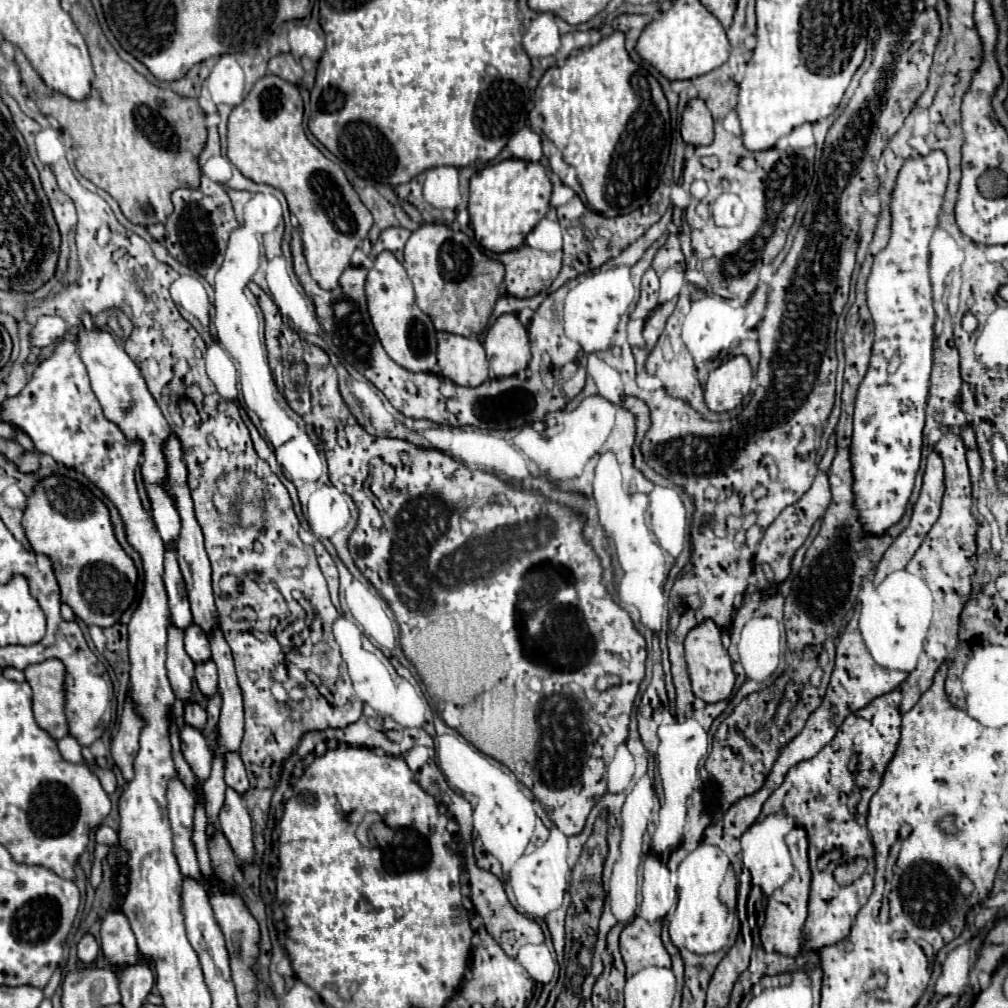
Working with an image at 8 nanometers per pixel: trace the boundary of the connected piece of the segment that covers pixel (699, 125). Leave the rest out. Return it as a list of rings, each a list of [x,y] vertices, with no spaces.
[[[690,99],[682,111],[682,139],[690,145],[710,145],[714,139],[714,121],[702,99]]]

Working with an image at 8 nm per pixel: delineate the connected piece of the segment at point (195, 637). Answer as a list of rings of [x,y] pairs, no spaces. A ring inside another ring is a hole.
[[[192,625],[192,629],[184,633],[184,645],[186,645],[186,653],[194,663],[206,663],[212,659],[208,637],[198,625]]]

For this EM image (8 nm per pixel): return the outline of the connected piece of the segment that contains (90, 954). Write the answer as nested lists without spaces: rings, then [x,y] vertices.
[[[86,935],[80,943],[78,943],[78,957],[84,965],[90,965],[98,955],[98,943],[94,941],[92,935]]]

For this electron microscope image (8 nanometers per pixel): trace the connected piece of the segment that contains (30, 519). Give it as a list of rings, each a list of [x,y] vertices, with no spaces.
[[[66,475],[42,479],[28,497],[22,527],[32,549],[52,561],[62,603],[70,605],[86,625],[112,627],[132,599],[138,599],[138,569],[114,535],[108,507],[82,483]]]

